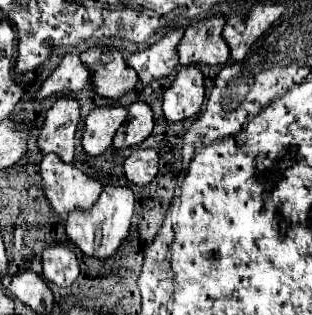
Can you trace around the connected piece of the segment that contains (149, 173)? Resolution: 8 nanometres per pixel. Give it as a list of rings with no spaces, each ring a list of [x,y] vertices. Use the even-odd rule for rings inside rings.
[[[139,148],[125,158],[125,176],[133,184],[149,184],[159,168],[159,154],[153,148]]]

